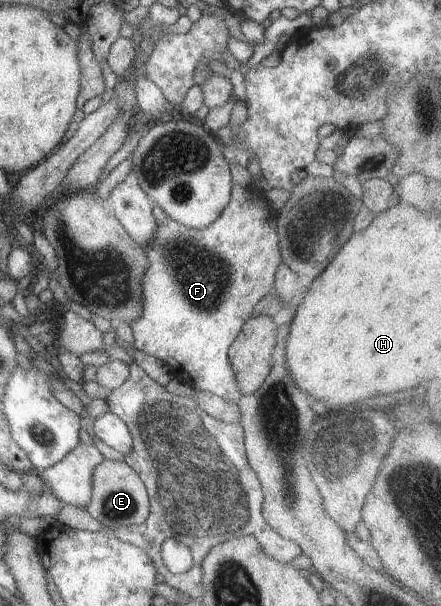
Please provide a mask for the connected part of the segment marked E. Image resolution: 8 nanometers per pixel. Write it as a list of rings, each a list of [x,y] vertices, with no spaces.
[[[104,458],[93,470],[92,494],[85,508],[104,527],[116,530],[118,527],[141,525],[149,517],[150,499],[144,481],[126,461]]]

